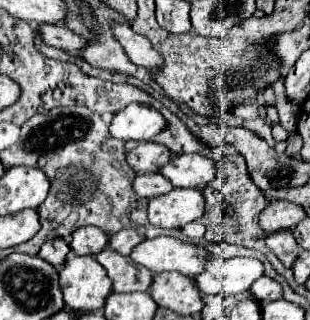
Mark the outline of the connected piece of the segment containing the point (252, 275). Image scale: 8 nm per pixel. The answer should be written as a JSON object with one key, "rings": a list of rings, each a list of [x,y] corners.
{"rings":[[[213,258],[205,272],[195,278],[201,294],[239,294],[247,292],[251,284],[263,276],[263,262],[257,258]]]}

